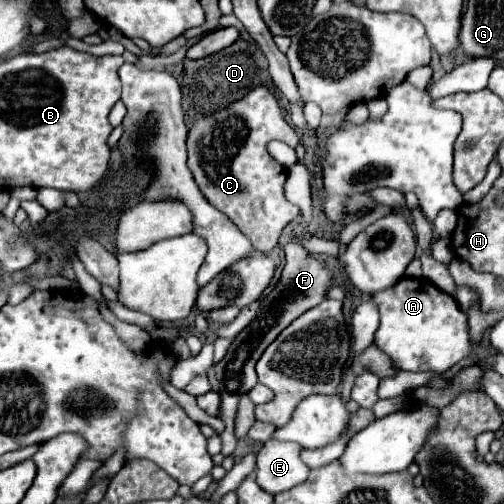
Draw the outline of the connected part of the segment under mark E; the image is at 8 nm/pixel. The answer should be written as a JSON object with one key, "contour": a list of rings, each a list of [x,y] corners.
{"contour":[[[266,441],[258,451],[258,485],[276,495],[308,479],[308,465],[300,459],[302,447],[290,441]]]}

